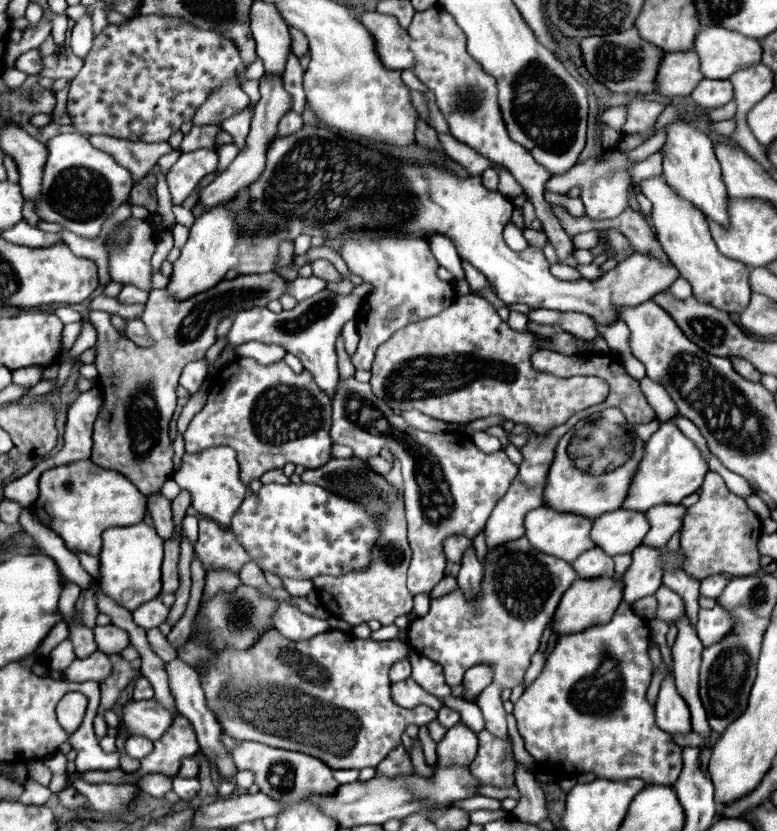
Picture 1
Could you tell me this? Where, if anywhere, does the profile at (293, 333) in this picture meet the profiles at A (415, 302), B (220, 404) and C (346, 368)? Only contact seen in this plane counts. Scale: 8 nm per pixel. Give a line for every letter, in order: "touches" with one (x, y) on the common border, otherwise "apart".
A: touches (358, 309)
B: touches (317, 383)
C: touches (337, 355)

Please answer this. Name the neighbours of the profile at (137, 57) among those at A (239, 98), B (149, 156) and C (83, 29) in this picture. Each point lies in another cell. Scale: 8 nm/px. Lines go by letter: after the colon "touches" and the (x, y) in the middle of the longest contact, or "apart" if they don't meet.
A: touches (210, 92)
B: touches (126, 139)
C: touches (90, 48)

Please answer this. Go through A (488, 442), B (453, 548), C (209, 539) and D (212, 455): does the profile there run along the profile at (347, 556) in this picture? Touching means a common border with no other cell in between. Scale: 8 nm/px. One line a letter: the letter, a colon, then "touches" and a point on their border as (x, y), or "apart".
A: apart
B: apart
C: touches (239, 544)
D: touches (237, 509)

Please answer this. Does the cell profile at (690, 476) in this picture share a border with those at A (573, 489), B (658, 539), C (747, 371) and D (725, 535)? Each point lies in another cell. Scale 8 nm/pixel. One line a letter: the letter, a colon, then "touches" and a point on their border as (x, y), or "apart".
A: touches (634, 474)
B: touches (663, 503)
C: apart
D: touches (703, 481)

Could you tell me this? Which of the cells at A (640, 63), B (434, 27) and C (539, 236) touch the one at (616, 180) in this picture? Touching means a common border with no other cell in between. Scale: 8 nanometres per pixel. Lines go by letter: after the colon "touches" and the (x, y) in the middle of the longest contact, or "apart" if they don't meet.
A: apart
B: touches (546, 182)
C: apart

